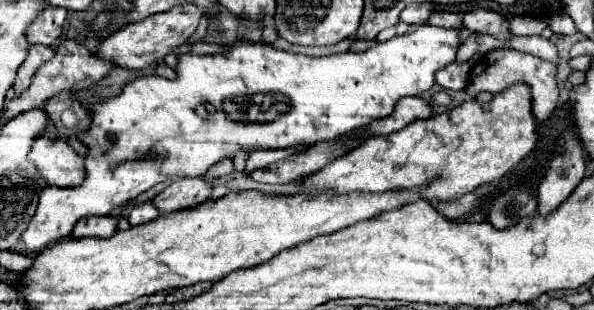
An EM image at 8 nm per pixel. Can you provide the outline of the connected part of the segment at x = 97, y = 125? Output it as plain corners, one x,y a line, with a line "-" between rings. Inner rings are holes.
422,24
410,34
394,36
388,42
376,44
364,52
344,52
320,58
282,52
262,42
234,42
228,54
182,54
176,68
176,80
138,76
122,88
120,96
96,104
92,110
92,128
88,130
88,136
80,136
80,140
90,148
90,156
86,160
86,182
74,188
46,186
40,194
36,214
28,224
28,230
22,234
22,240
30,252
50,248
56,240
70,236
80,218
106,216
110,210
124,206
168,176
180,178
206,174
206,170
218,160
234,158
238,148
252,152
260,148
288,148
296,144
312,146
366,126
372,118
388,116
400,98
420,96
432,88
434,74
454,62
460,46
460,34
462,28
-
202,102
212,102
218,112
200,116
196,106

